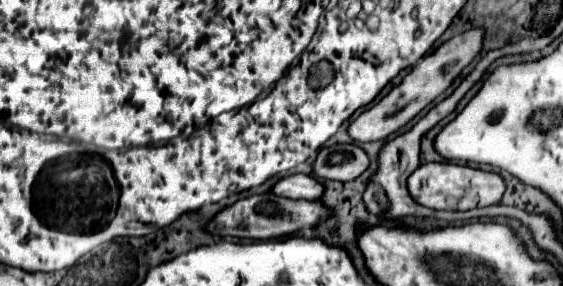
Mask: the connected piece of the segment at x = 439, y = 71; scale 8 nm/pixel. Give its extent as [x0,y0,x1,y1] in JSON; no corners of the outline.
[348,28,484,142]

